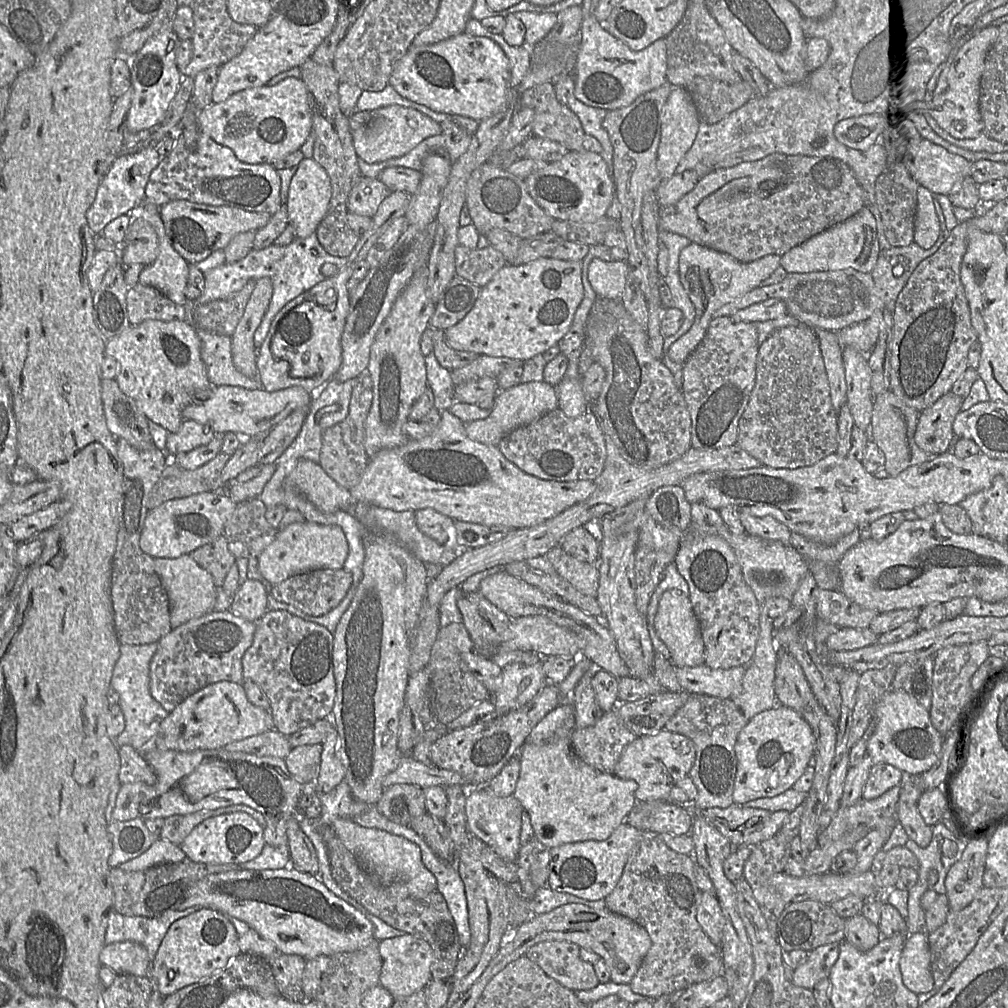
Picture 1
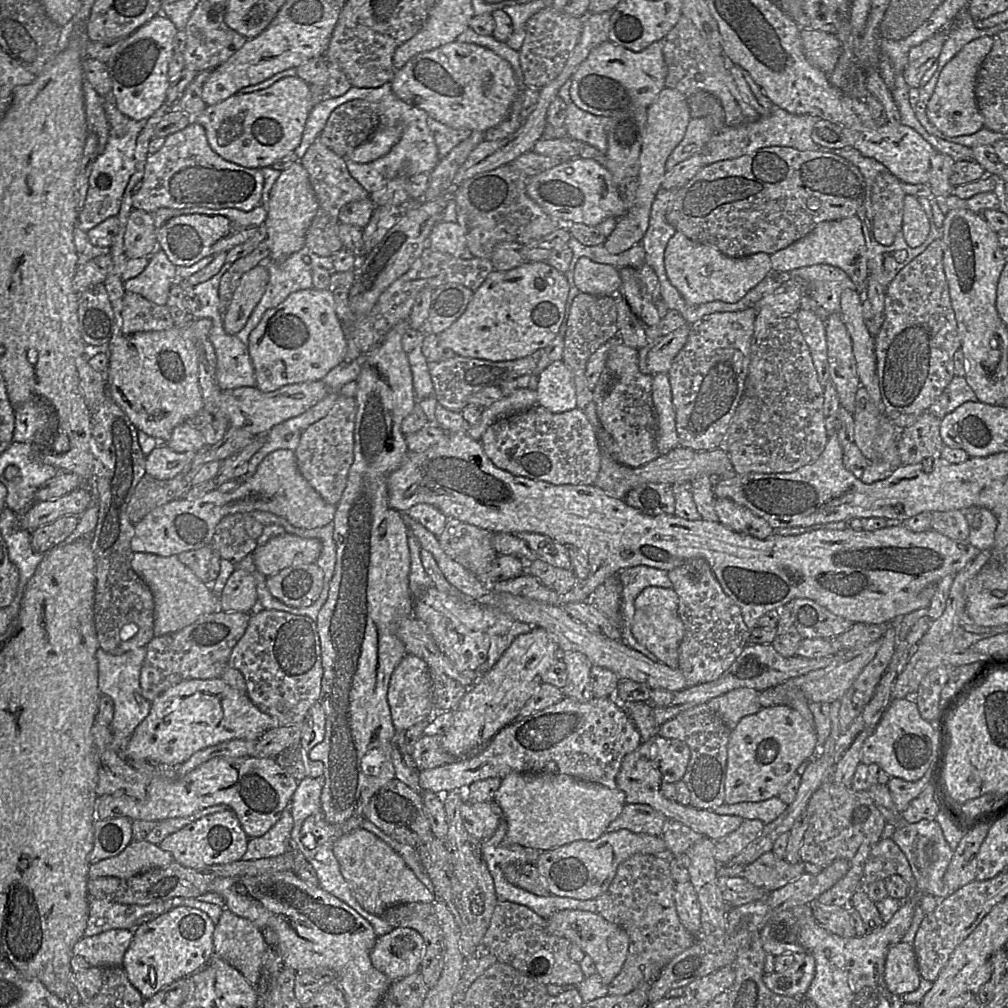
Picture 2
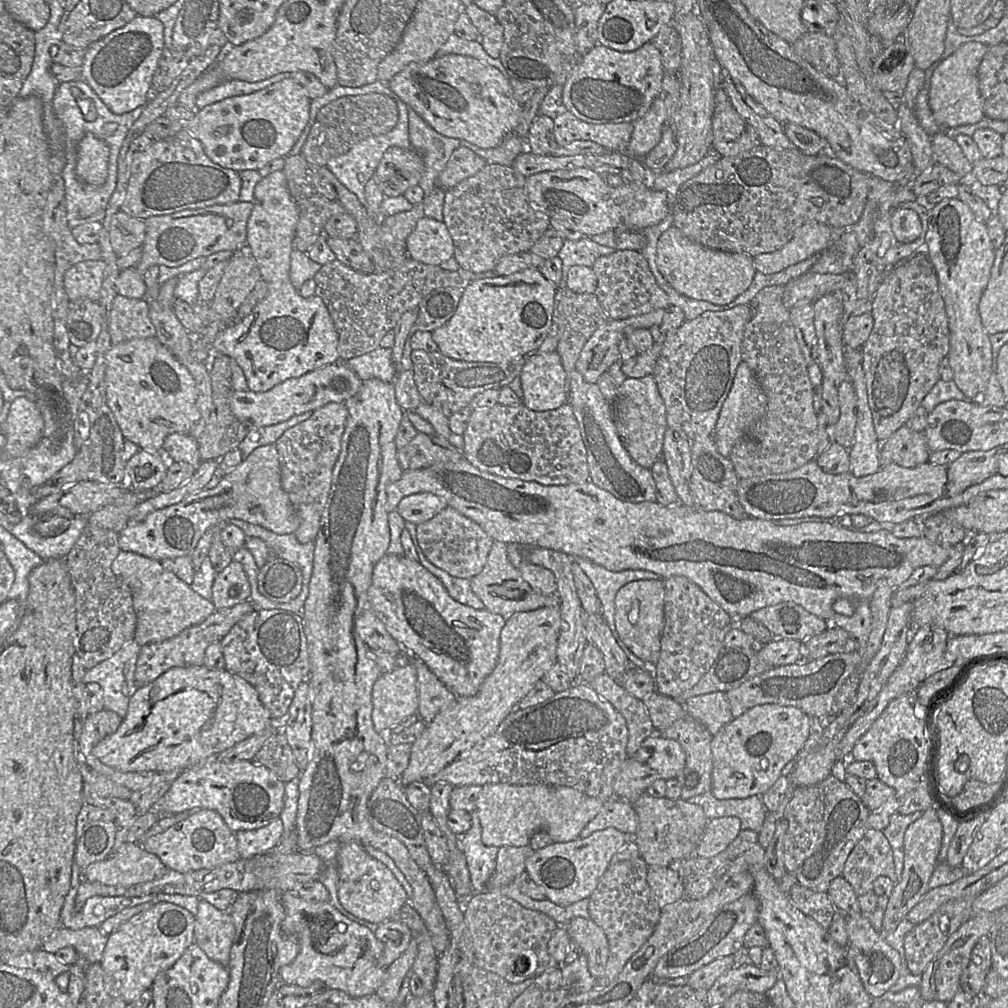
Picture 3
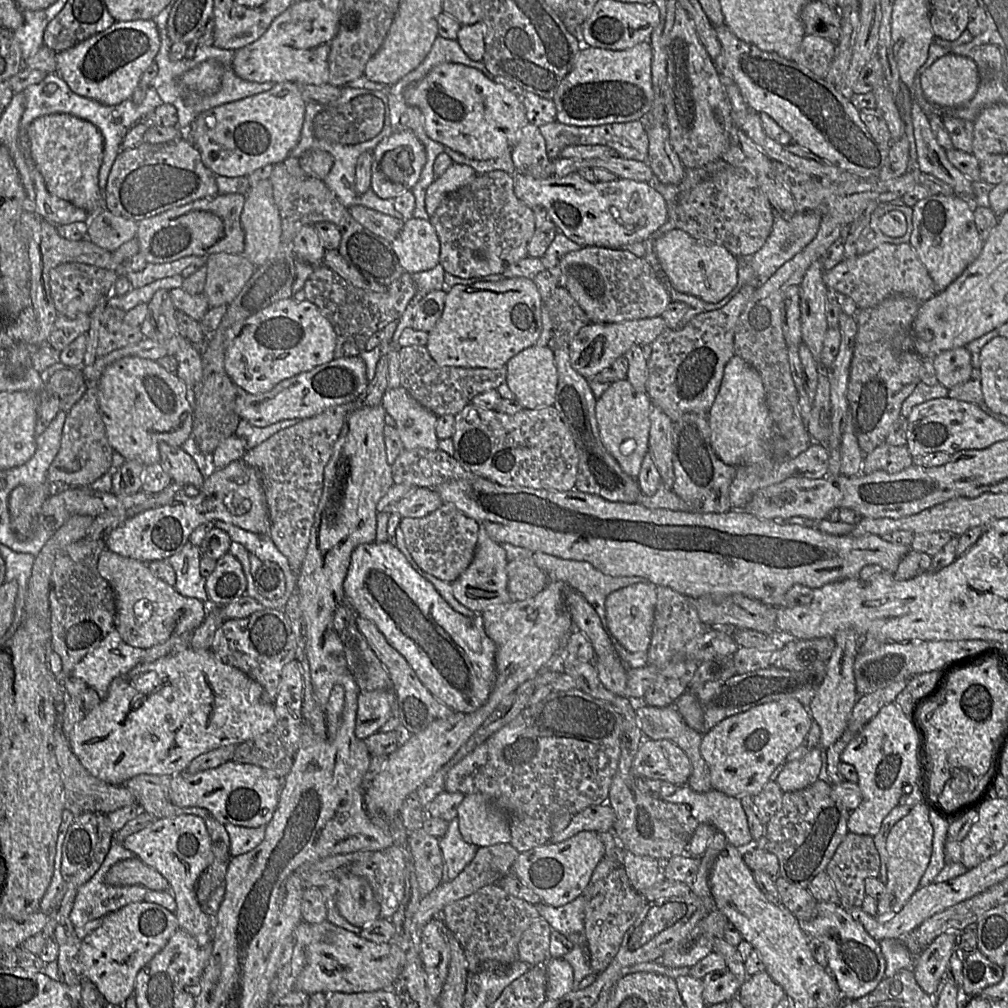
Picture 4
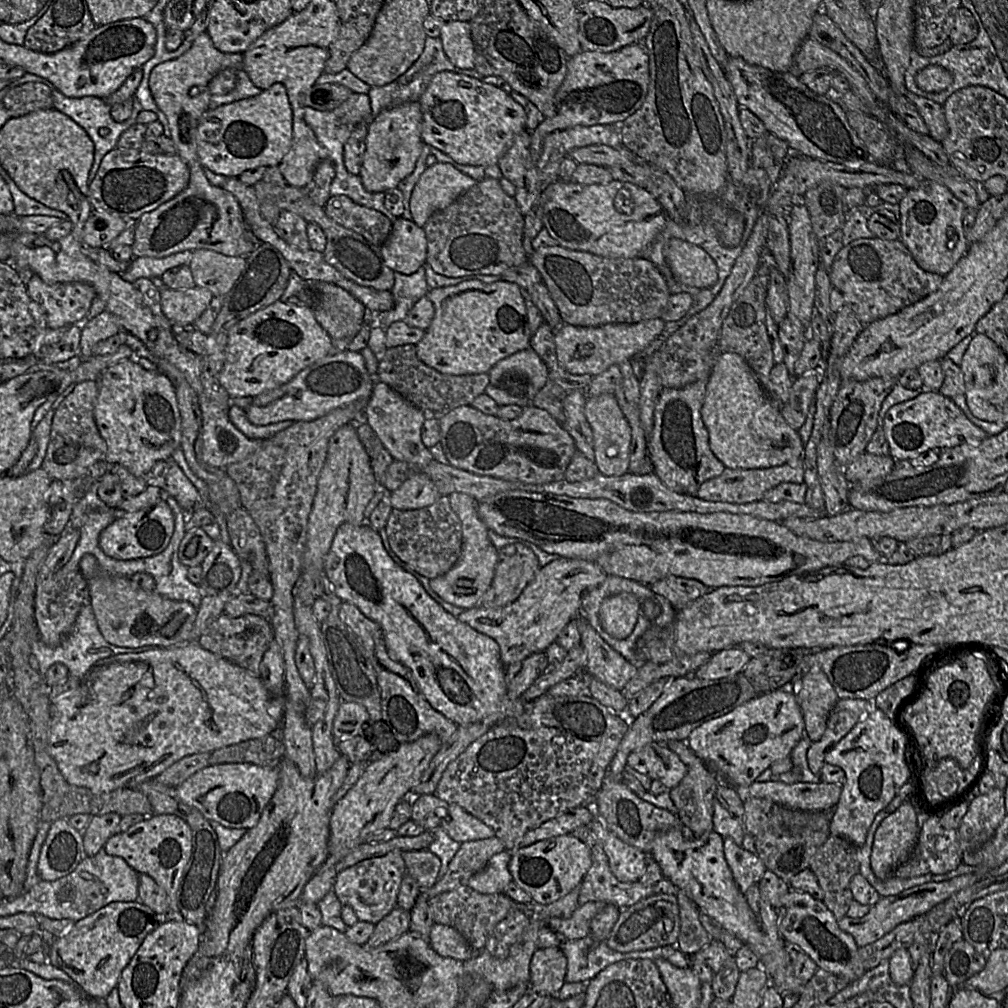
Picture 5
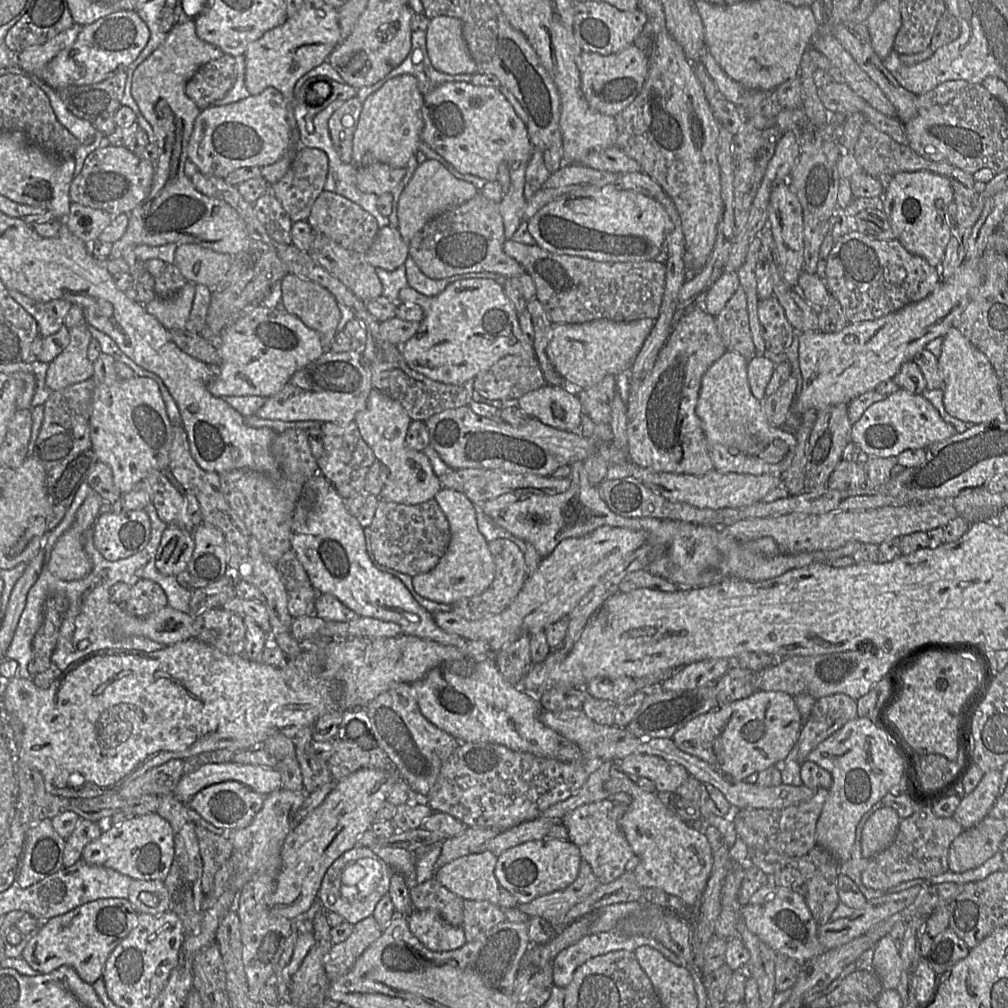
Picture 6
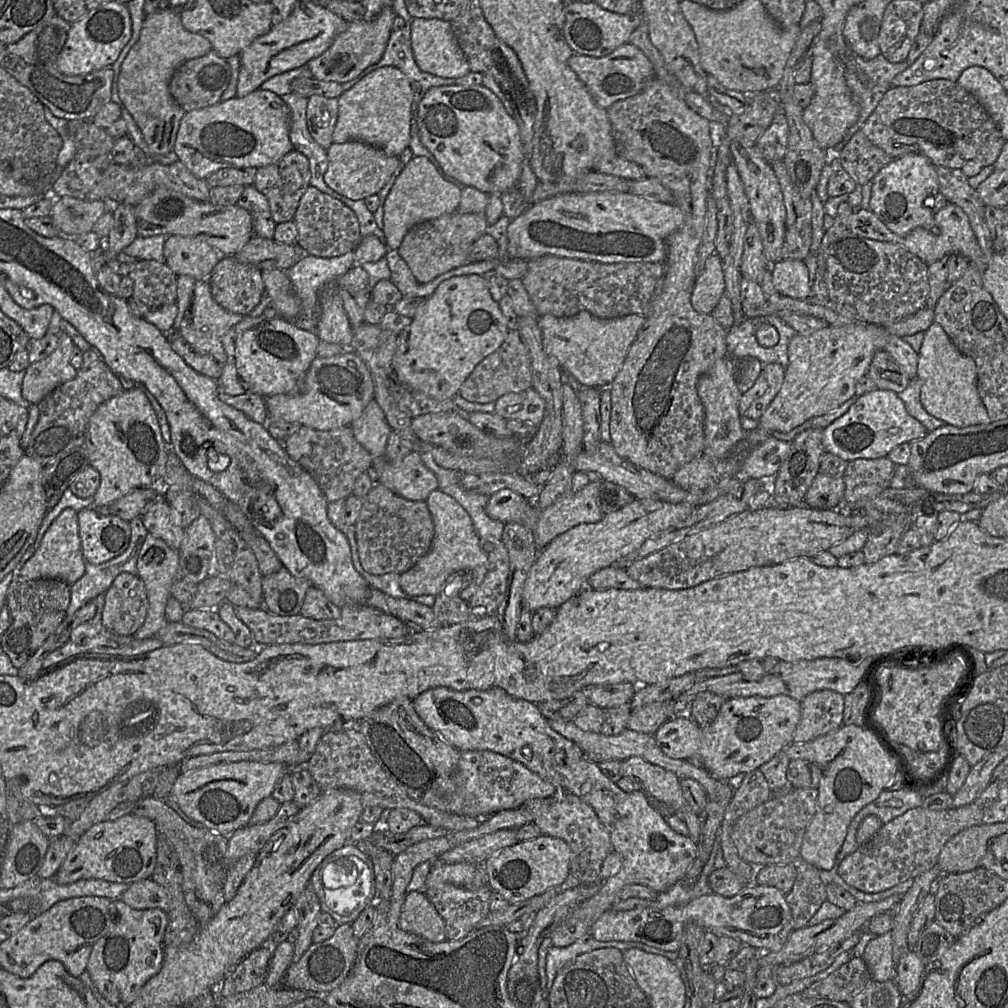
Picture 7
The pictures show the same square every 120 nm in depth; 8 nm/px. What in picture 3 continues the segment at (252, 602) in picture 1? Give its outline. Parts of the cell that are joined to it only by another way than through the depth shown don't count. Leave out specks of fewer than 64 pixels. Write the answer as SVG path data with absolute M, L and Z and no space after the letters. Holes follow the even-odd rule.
M232 560L218 572L213 585L212 597L216 609L225 609L250 600L251 587L247 574L238 561Z

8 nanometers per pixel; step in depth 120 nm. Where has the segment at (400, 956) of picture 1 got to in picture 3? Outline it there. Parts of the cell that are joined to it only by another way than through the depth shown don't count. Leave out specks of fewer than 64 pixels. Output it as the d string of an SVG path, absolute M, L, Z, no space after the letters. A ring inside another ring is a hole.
M393 919L379 924L374 935L384 946L377 965L385 970L407 949L414 937L409 927Z

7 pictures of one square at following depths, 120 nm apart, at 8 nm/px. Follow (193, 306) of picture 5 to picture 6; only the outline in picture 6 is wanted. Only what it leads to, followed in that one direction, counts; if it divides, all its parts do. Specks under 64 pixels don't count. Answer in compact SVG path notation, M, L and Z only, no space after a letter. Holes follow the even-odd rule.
M186 283L170 297L155 297L144 305L145 310L154 316L168 331L184 329L192 308L195 284Z

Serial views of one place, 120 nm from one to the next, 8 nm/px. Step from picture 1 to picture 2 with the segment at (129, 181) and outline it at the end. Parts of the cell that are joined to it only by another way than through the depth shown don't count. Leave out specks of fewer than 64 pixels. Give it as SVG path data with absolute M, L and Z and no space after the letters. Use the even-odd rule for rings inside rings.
M105 97L104 110L110 125L110 134L104 151L95 158L91 164L88 178L88 190L84 205L79 212L79 226L85 232L94 228L106 219L118 216L123 196L128 182L136 170L135 149L138 135L144 127L145 121L133 120L121 113L111 97ZM117 126L126 126L126 134L119 138L116 136Z

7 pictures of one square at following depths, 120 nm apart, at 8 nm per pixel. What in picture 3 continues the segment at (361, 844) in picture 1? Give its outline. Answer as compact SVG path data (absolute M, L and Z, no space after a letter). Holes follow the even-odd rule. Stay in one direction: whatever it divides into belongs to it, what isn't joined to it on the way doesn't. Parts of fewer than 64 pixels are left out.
M357 842L342 844L337 853L339 890L342 907L354 916L374 924L391 920L409 901L408 893L391 870L367 852Z

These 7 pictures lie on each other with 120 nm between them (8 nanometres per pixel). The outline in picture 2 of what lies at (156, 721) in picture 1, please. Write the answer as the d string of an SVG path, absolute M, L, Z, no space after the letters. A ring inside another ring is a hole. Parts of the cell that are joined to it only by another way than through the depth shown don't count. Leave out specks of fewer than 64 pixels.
M145 647L118 656L108 654L101 649L96 652L99 690L101 694L110 696L114 702L114 716L110 728L115 737L129 738L150 712L151 702L143 696L140 687L140 673L145 656Z

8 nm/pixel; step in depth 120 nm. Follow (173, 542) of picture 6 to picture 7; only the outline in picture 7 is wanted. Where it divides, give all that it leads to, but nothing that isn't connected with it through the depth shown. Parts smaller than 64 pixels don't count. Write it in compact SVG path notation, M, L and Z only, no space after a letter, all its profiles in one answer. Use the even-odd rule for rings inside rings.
M148 533L137 555L135 572L144 583L148 598L148 610L144 623L132 635L134 639L154 638L167 624L165 609L168 599L171 597L172 586L178 578L178 565L179 550L172 549L162 539L155 538Z

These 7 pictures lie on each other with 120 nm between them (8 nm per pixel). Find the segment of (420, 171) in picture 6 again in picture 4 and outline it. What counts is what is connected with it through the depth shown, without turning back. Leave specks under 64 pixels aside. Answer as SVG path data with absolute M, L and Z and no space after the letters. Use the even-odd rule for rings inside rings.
M453 163L440 177L428 187L425 195L427 213L432 216L444 198L476 178L475 170L463 164Z

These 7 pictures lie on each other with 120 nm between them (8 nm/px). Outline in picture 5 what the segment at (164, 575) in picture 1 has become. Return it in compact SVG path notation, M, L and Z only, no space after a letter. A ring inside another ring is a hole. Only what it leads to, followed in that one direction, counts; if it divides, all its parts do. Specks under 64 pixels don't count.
M91 554L81 559L80 572L88 581L89 603L99 631L108 643L128 648L149 645L170 647L191 640L197 608L189 602L171 600L155 591L143 590L130 577L105 573Z

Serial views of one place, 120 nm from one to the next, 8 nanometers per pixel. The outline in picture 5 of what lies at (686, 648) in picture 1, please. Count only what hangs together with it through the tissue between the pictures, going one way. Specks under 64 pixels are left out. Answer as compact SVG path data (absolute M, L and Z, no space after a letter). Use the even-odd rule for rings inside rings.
M611 595L600 606L600 624L610 636L622 640L632 634L640 613L641 605L634 595Z

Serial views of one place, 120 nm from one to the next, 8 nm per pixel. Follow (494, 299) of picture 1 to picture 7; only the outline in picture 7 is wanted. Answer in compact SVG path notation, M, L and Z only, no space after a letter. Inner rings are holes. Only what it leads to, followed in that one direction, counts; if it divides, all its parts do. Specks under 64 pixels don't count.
M476 274L454 276L439 284L435 292L430 297L426 298L419 307L416 314L412 317L411 324L397 334L397 347L393 357L393 368L400 382L414 390L440 400L453 398L455 395L459 394L461 385L476 365L501 346L508 330L508 321L501 312L498 302L491 296L485 279L481 275Z

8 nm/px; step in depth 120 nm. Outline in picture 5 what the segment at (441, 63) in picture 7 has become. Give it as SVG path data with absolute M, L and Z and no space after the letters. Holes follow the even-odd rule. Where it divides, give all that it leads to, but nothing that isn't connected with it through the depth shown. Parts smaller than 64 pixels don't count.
M445 22L439 38L453 65L461 69L475 69L475 48L469 22Z

